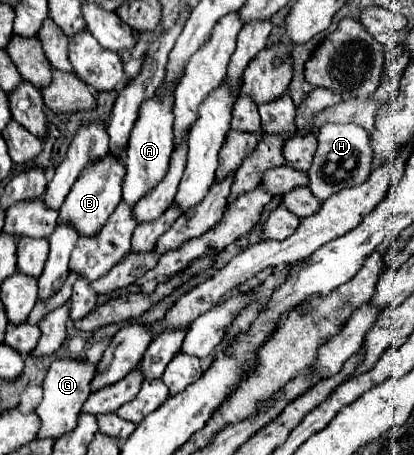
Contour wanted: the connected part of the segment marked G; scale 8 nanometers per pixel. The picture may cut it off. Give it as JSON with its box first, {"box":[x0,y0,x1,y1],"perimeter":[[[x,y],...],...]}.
{"box":[36,359,96,439],"perimeter":[[[60,359],[50,365],[48,375],[42,383],[44,401],[36,407],[36,415],[40,417],[40,429],[36,433],[36,439],[46,439],[46,437],[60,439],[76,427],[80,407],[90,395],[90,379],[94,379],[94,371],[96,365],[84,361],[70,361],[70,359]]]}

